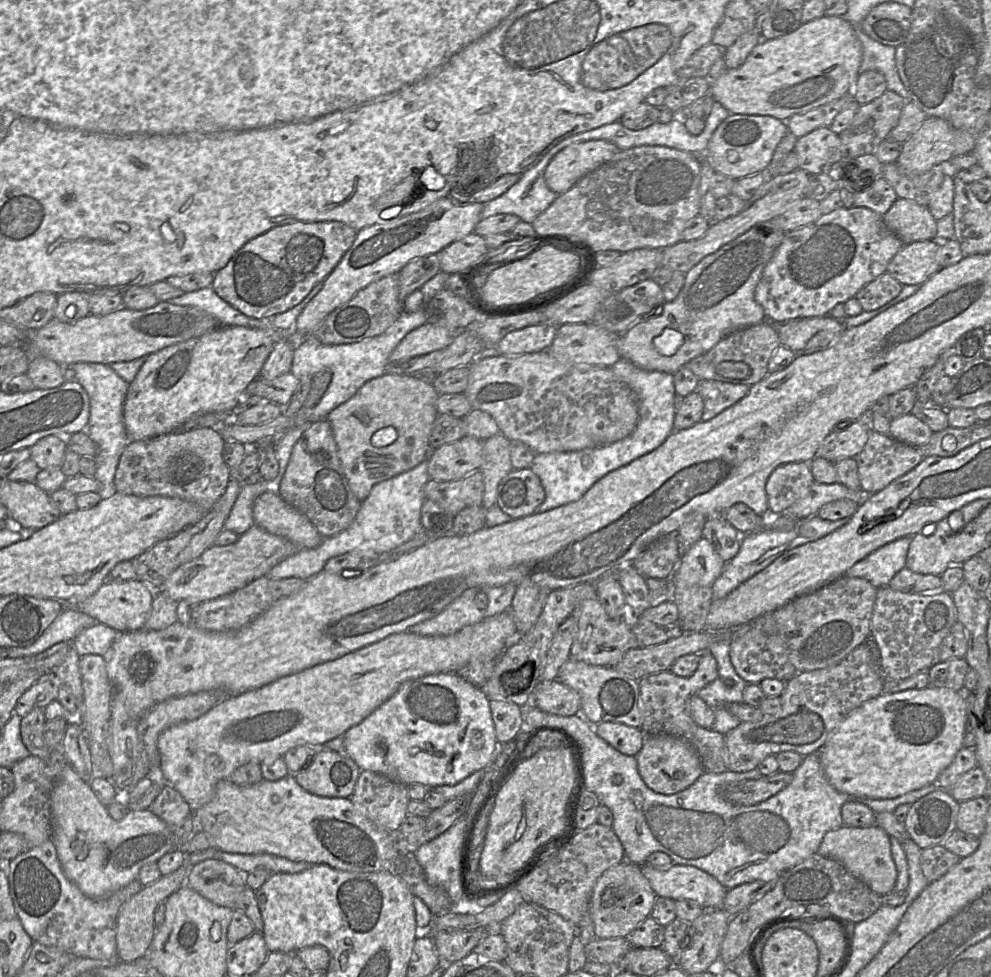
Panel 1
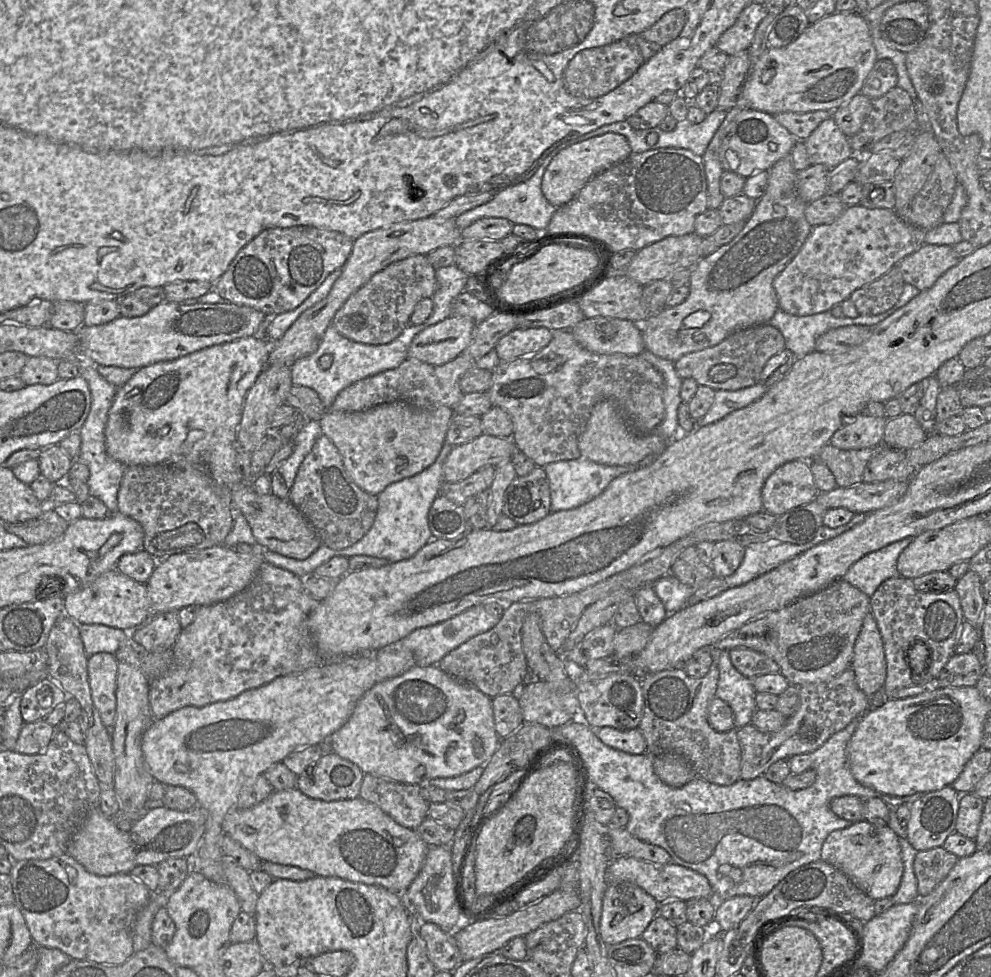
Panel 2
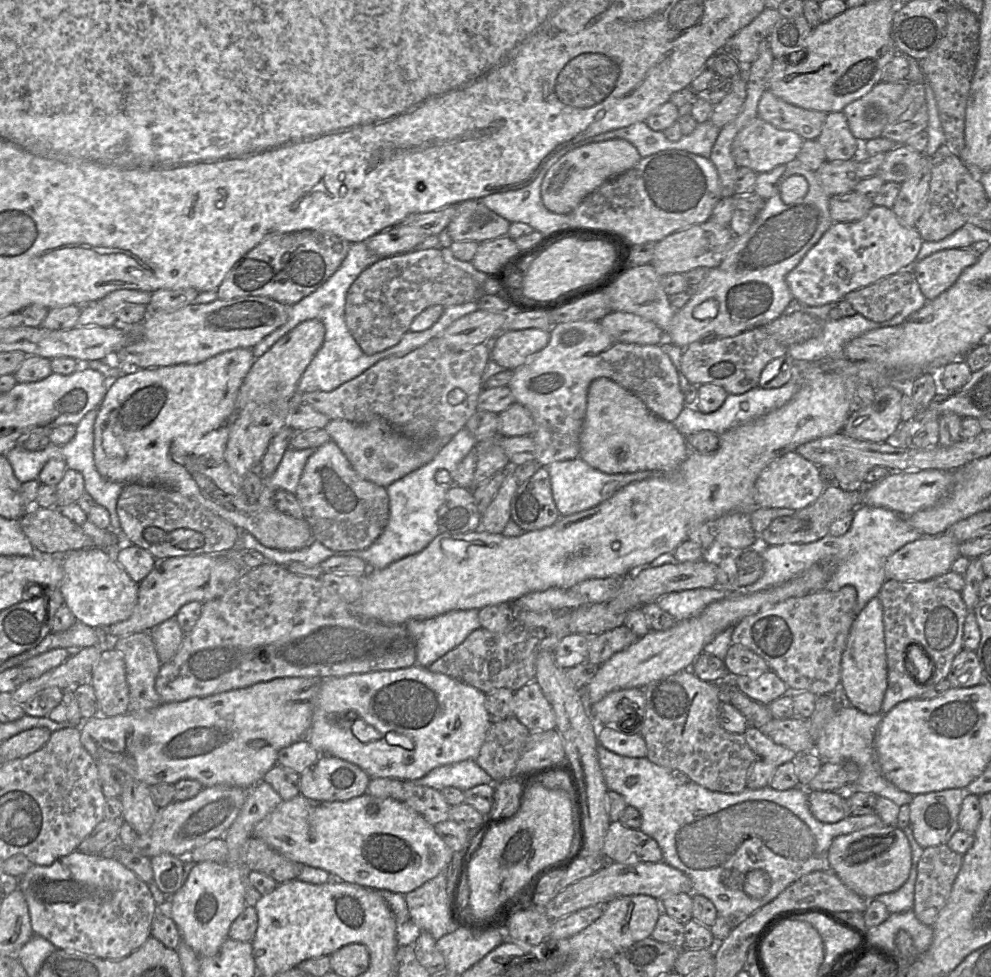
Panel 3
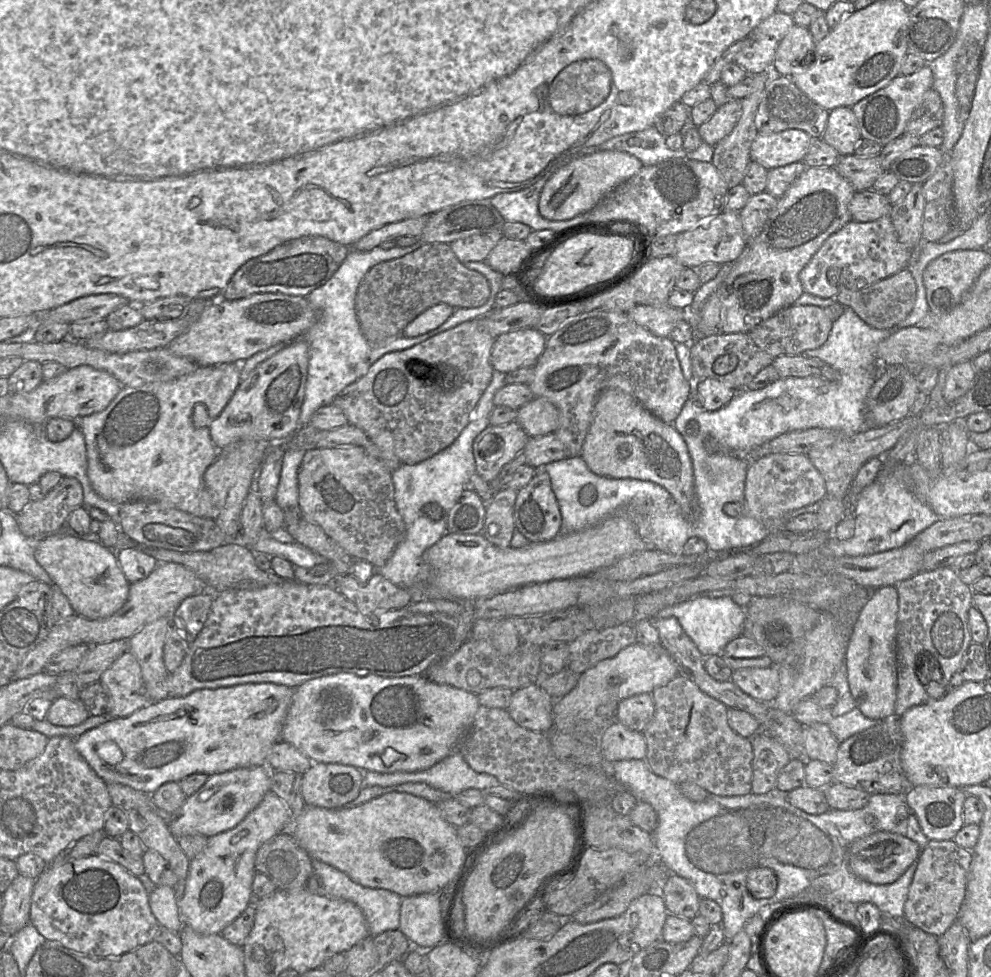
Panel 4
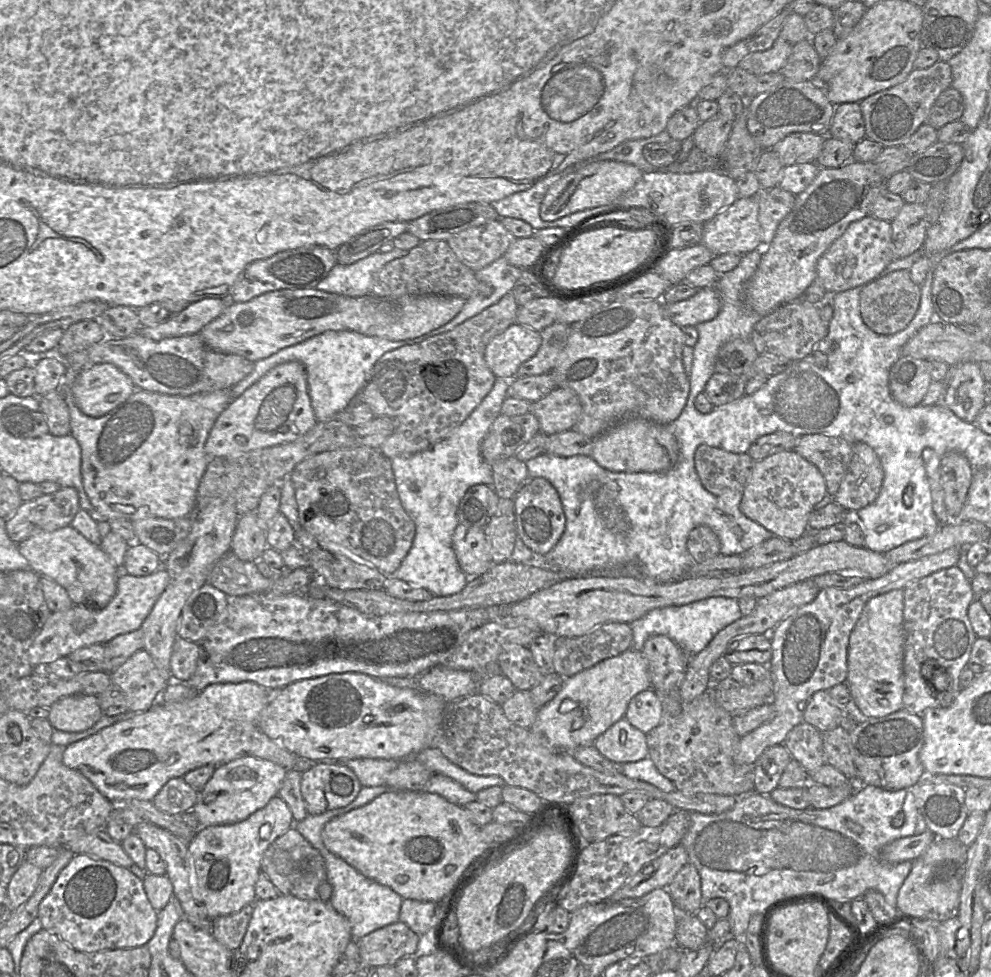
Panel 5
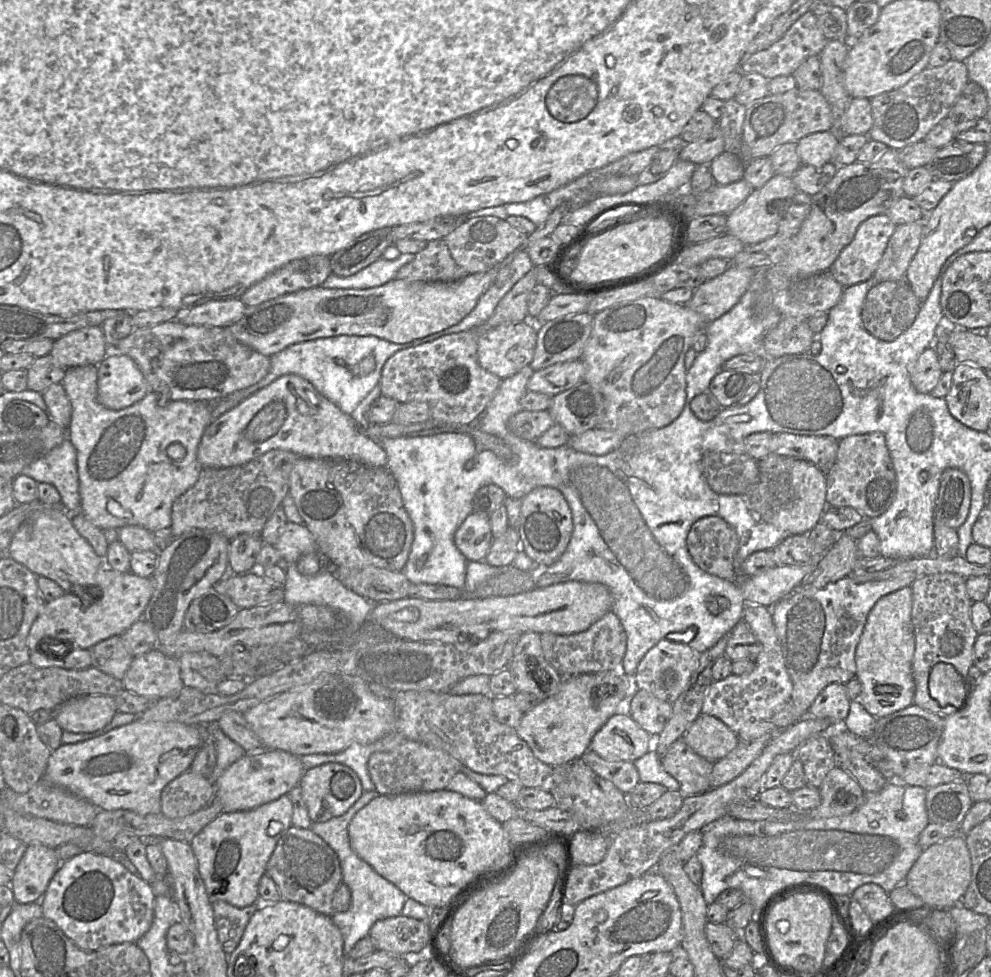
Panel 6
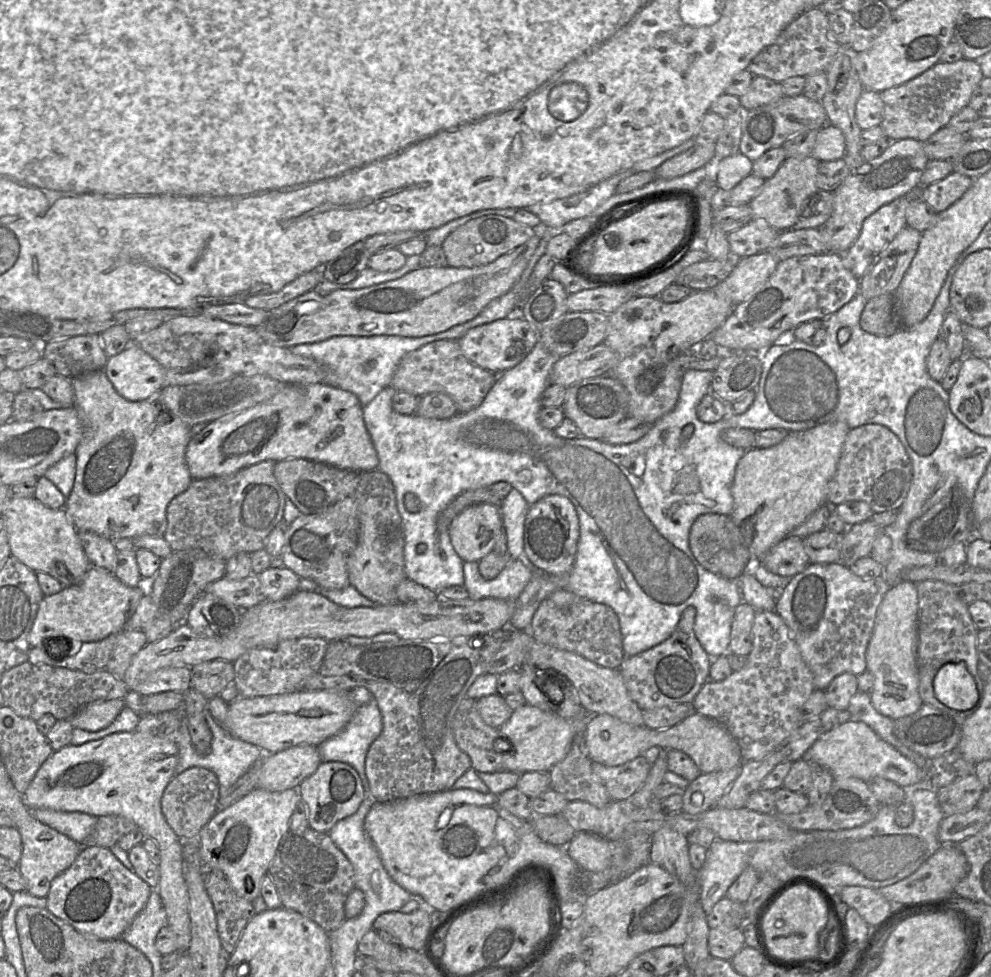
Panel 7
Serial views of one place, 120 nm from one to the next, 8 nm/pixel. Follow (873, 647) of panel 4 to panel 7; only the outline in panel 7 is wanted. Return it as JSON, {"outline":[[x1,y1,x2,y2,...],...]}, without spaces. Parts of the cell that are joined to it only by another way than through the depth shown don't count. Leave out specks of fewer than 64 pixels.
{"outline":[[900,581,886,592,877,609,866,649,867,670,874,677,870,699,875,710,893,720,909,716,923,705,918,686,918,593,916,583]]}

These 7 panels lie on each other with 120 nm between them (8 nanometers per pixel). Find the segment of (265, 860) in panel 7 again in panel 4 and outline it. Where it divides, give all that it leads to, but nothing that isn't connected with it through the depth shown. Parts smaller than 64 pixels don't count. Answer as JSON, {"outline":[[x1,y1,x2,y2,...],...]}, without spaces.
{"outline":[[268,792,260,804,252,810,236,827,208,837,208,842,197,857,190,861,185,894,179,902,180,915,184,925,200,934,221,934,222,930,238,918,248,907,252,896,252,884,256,874,255,860,258,849,277,834,290,827,292,814,285,803,273,792]]}

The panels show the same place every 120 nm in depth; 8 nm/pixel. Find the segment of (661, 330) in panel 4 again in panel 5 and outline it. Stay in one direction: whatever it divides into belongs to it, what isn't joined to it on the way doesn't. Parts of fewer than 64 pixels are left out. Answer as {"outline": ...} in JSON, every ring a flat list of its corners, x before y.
{"outline":[[714,285,698,291,692,297,664,304,665,315,680,327,696,326,715,318,721,309,721,296]]}

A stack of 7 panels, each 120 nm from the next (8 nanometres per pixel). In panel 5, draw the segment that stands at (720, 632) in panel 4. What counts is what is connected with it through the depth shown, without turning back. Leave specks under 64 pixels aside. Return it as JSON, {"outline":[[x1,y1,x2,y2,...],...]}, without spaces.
{"outline":[[709,597,683,606,656,608,641,618,628,623,633,633,634,650,642,651,646,640,653,635,664,635,692,655,702,651,714,636,742,616,738,600,727,597]]}

